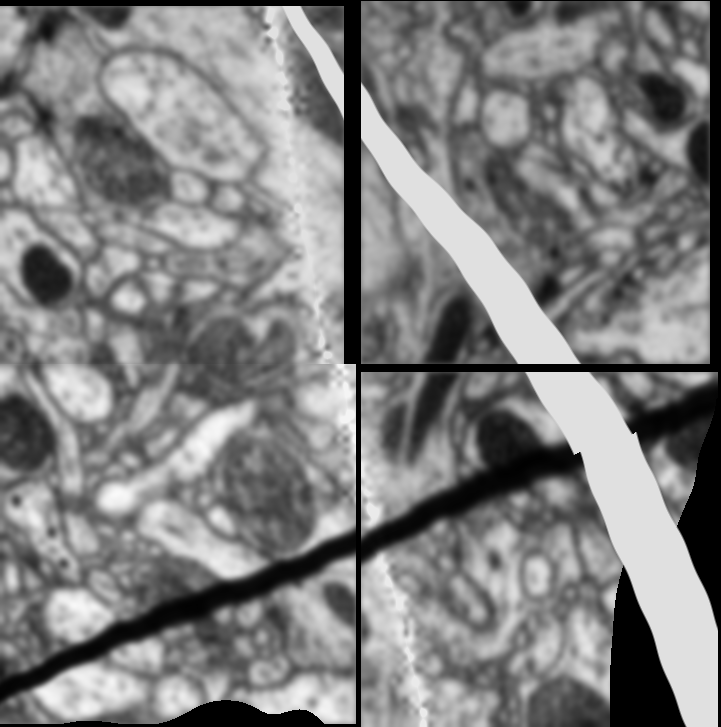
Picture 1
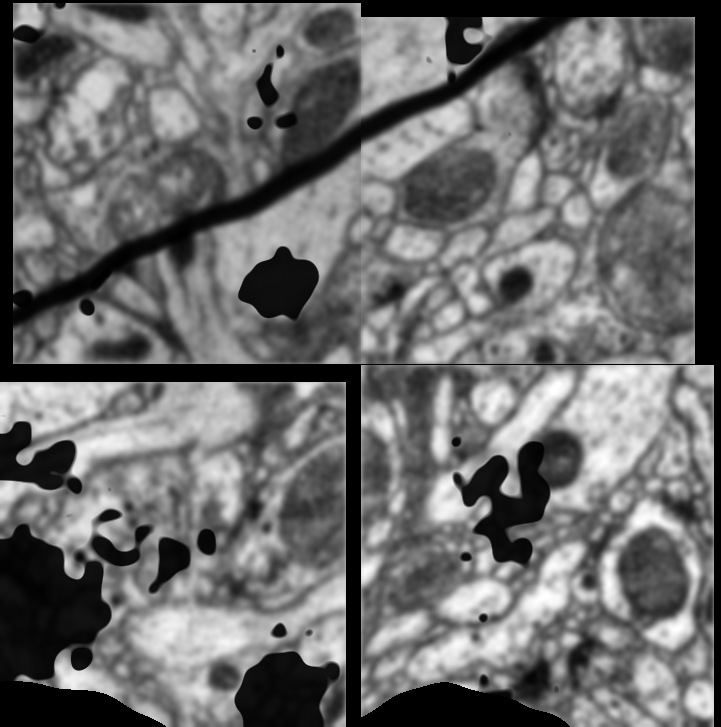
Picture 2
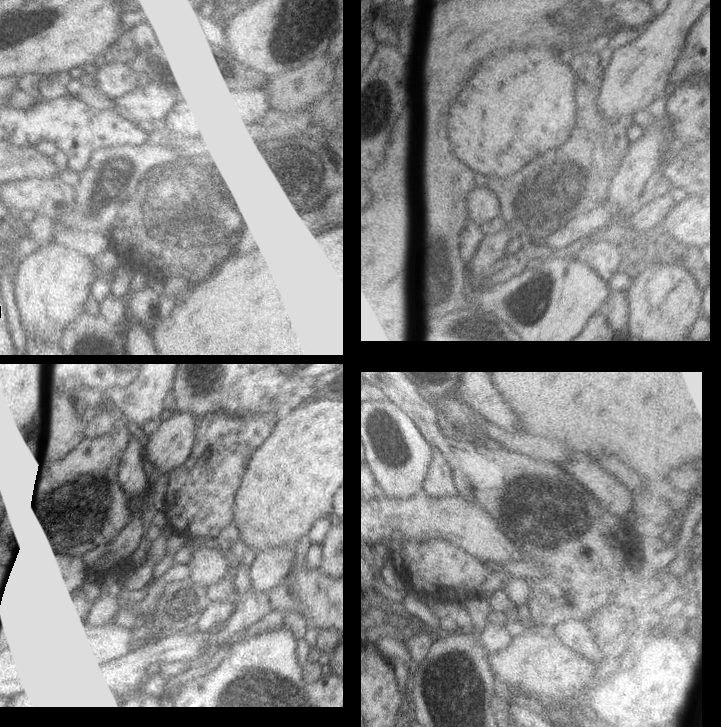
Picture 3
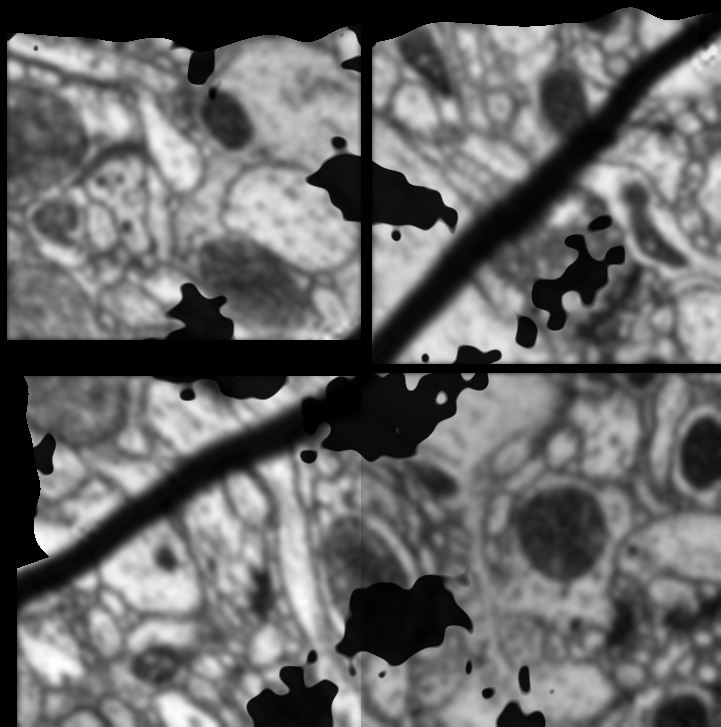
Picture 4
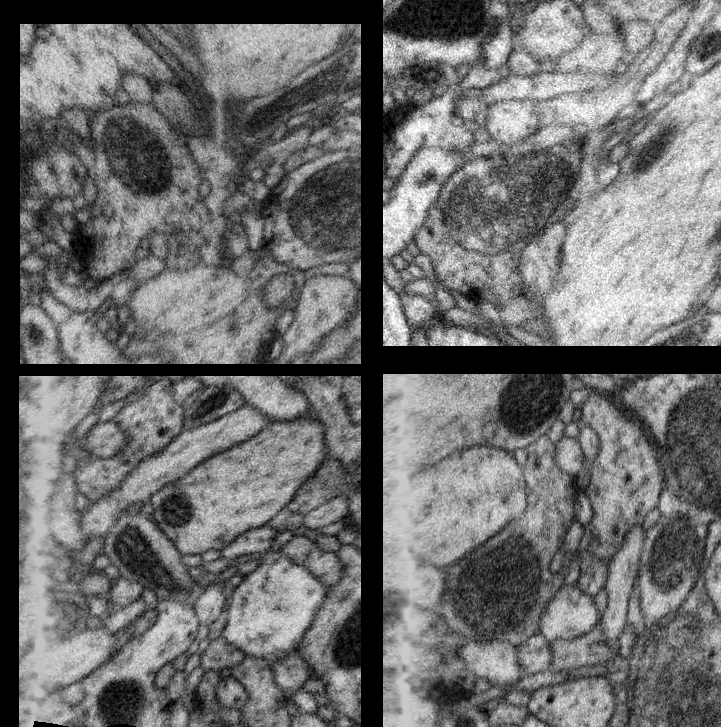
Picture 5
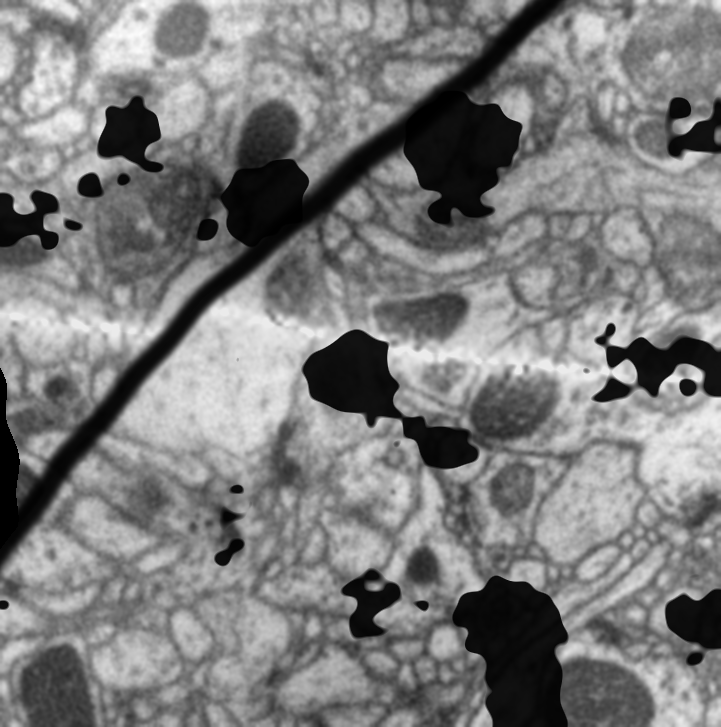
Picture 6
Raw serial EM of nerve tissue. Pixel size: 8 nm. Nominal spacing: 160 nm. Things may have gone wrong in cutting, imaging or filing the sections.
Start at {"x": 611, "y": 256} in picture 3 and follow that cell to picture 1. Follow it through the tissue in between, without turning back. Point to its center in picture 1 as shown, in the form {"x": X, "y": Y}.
{"x": 198, "y": 228}

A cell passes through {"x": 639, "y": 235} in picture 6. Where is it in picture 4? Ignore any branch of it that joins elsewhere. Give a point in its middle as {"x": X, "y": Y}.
{"x": 130, "y": 306}

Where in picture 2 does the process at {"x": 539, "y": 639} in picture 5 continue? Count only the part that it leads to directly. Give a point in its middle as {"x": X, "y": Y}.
{"x": 466, "y": 246}

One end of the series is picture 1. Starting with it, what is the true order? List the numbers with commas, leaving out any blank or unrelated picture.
1, 2, 5, 4, 3, 6

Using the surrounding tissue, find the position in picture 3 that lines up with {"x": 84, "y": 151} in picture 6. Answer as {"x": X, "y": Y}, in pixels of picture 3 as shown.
{"x": 145, "y": 133}

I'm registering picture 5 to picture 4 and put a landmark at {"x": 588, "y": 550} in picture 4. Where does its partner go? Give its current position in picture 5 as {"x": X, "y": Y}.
{"x": 116, "y": 172}

